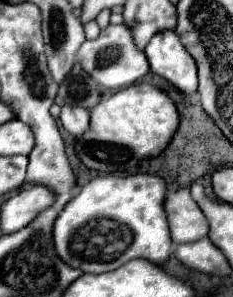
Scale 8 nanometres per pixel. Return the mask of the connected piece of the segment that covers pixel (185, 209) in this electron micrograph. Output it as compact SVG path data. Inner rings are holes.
M180 187L164 201L164 211L170 225L174 243L190 243L208 235L208 223L196 201L190 197L188 187Z

